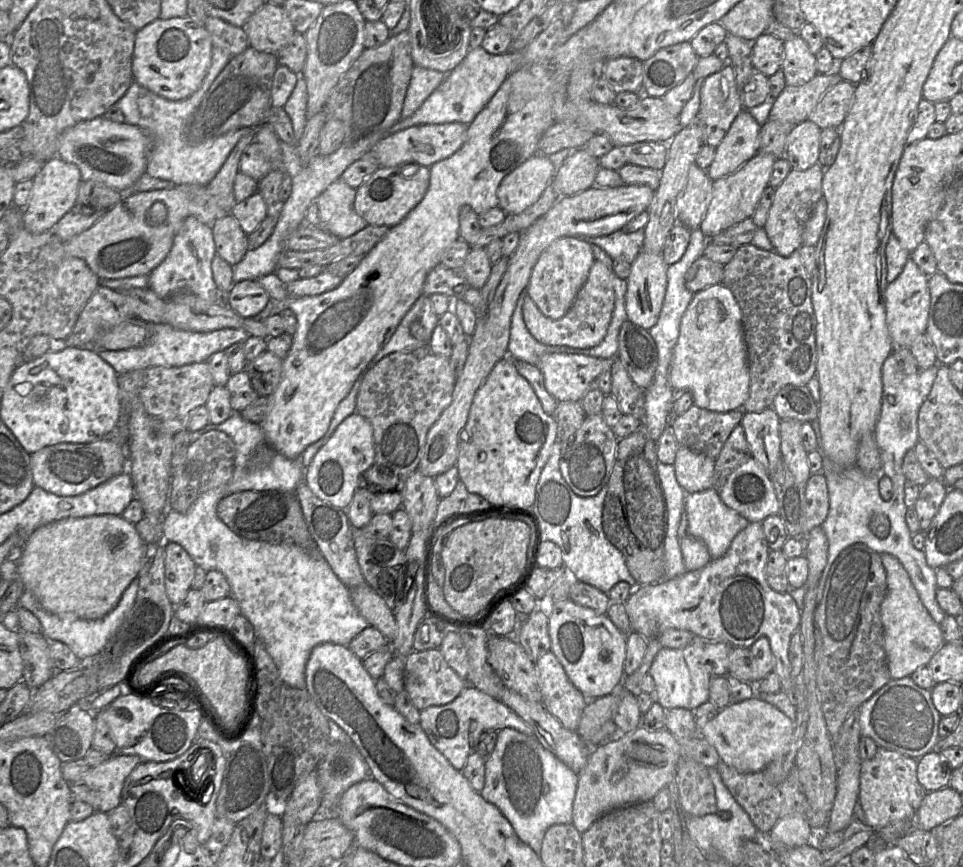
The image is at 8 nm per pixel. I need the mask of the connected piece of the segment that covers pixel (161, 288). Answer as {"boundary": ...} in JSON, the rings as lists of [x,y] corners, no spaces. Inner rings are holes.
{"boundary":[[[188,216],[173,239],[173,245],[165,259],[149,274],[148,288],[163,298],[180,293],[189,292],[209,302],[218,302],[224,293],[220,293],[213,275],[211,263],[216,254],[212,228],[202,223],[195,216]]]}

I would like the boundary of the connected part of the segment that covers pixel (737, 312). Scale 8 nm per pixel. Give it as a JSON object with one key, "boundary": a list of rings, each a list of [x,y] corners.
{"boundary":[[[714,284],[693,295],[681,319],[669,382],[675,392],[689,392],[699,408],[714,412],[743,408],[749,396],[750,377],[742,312],[733,293],[724,285]]]}

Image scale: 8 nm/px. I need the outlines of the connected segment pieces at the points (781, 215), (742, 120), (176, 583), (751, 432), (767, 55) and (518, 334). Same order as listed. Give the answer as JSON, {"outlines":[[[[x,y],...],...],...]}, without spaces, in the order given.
{"outlines":[[[[819,164],[804,171],[792,169],[784,181],[775,188],[774,199],[763,229],[773,245],[773,251],[780,256],[788,257],[803,245],[802,235],[805,224],[822,197],[823,173],[824,168]]],[[[743,109],[732,123],[721,143],[716,148],[712,163],[707,169],[714,181],[737,171],[759,151],[761,126]]],[[[165,542],[164,584],[173,606],[182,602],[191,589],[195,568],[195,563],[179,544]]],[[[772,407],[759,412],[745,412],[741,420],[752,458],[768,475],[781,460],[780,421]]],[[[764,33],[752,45],[752,65],[755,71],[770,77],[782,69],[784,42],[777,37]]],[[[523,289],[518,296],[511,318],[510,335],[508,342],[508,356],[513,360],[520,360],[529,364],[538,365],[539,360],[545,354],[565,353],[578,354],[580,349],[564,345],[548,346],[539,343],[528,331],[522,314],[522,306],[527,290]]]]}

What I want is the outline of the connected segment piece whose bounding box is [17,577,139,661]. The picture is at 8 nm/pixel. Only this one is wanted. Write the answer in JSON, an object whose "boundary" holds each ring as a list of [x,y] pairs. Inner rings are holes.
{"boundary":[[[136,577],[122,594],[117,606],[103,618],[97,620],[67,620],[60,618],[44,610],[33,594],[25,589],[18,600],[17,607],[30,611],[39,620],[42,626],[42,634],[49,641],[59,641],[66,644],[81,661],[88,661],[104,648],[109,639],[123,623],[126,614],[131,610],[135,602],[138,583],[139,580]]]}

